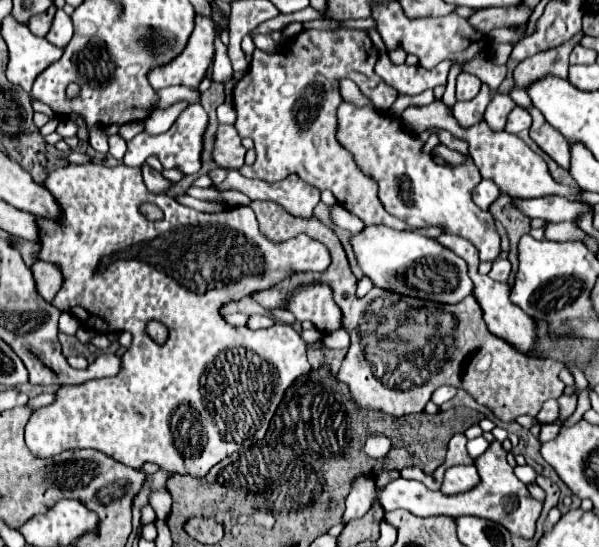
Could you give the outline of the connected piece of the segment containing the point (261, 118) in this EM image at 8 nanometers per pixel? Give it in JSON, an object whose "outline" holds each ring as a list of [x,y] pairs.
{"outline":[[[303,30],[289,42],[281,44],[277,52],[267,54],[255,48],[251,66],[247,74],[235,84],[233,88],[233,104],[237,110],[237,122],[235,128],[241,138],[251,138],[255,142],[257,160],[251,166],[243,166],[239,172],[245,178],[259,178],[265,182],[275,182],[291,172],[297,172],[307,184],[317,186],[319,190],[331,190],[337,198],[337,202],[349,210],[351,214],[359,216],[367,226],[371,224],[385,224],[393,230],[407,230],[409,226],[403,220],[393,218],[385,212],[379,196],[377,196],[377,182],[373,182],[371,176],[365,176],[361,168],[357,168],[357,162],[337,144],[337,108],[341,104],[341,92],[339,92],[339,80],[341,78],[353,78],[353,82],[365,92],[365,96],[371,98],[375,106],[391,106],[397,98],[397,90],[387,86],[377,74],[375,74],[375,62],[379,54],[373,46],[369,34],[365,30]]]}

